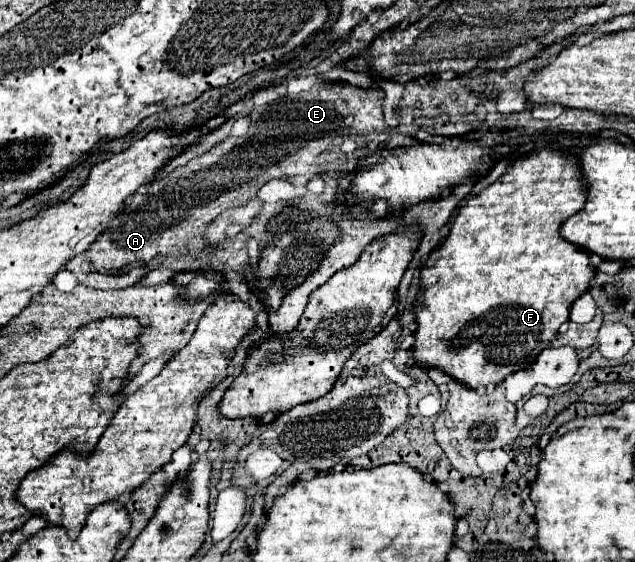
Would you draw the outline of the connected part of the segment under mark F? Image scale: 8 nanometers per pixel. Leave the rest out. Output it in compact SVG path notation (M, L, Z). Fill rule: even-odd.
M541 148L529 156L515 158L503 176L499 176L481 194L477 194L463 208L459 208L457 216L449 224L451 226L449 236L429 254L427 262L421 266L421 298L419 298L419 304L415 308L415 314L417 314L417 330L415 330L415 346L413 346L415 362L423 368L437 368L437 370L449 374L453 380L457 380L469 388L497 386L509 374L515 374L519 370L527 370L535 362L537 354L541 354L541 350L551 344L559 326L569 320L571 304L591 286L591 278L595 272L593 272L593 266L589 264L589 254L585 250L581 250L579 246L573 246L571 242L567 242L559 236L559 226L569 216L573 216L575 212L579 212L583 208L585 198L587 198L585 180L579 172L577 160L569 154L559 152L557 148L555 150L553 148L551 150Z

